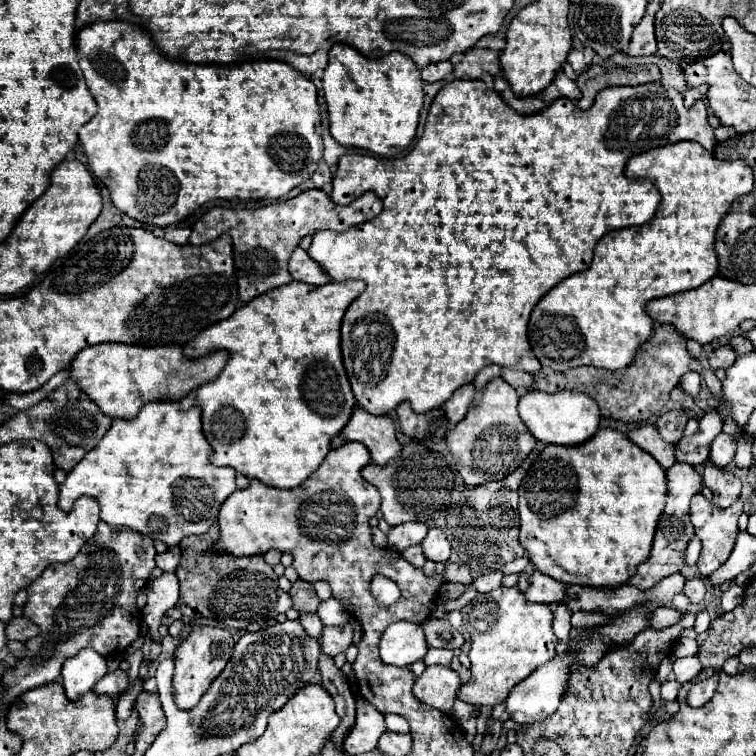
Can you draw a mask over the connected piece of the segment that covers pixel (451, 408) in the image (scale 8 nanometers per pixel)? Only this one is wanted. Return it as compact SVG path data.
M469 383L469 385L463 385L461 389L457 389L451 395L451 399L447 399L443 403L441 409L443 409L443 413L445 413L445 417L447 417L449 423L455 425L455 423L459 423L465 417L467 409L469 409L469 405L473 401L473 395L475 395L475 387Z

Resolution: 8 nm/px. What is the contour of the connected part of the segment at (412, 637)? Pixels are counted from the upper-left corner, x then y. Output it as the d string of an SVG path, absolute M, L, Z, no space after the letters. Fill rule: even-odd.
M399 621L385 629L379 643L379 657L385 665L409 667L421 661L427 653L427 643L421 625Z

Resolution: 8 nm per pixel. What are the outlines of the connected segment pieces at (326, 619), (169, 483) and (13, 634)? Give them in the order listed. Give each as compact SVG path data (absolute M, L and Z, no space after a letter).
M335 597L321 601L317 615L321 617L323 625L345 625L351 619L349 613L343 609L343 605L339 605L339 601Z
M149 403L149 405L145 405L145 407L139 411L139 415L137 415L135 419L129 419L129 421L115 419L115 421L113 421L113 425L111 425L111 429L105 433L105 437L71 469L71 473L67 473L67 479L59 485L59 501L57 501L57 505L59 505L61 511L67 513L67 511L71 511L73 503L75 503L79 497L93 497L93 499L99 503L99 507L101 507L101 519L103 519L107 525L111 525L111 527L129 527L129 529L133 529L133 531L139 531L139 533L151 537L153 541L159 539L159 541L163 541L167 547L173 547L173 545L177 545L183 537L187 537L187 535L207 533L209 527L213 527L213 525L217 523L217 513L219 513L221 503L237 489L237 487L235 487L235 469L211 465L211 463L209 463L209 455L211 455L211 453L213 453L213 451L211 451L211 445L207 443L207 439L205 439L205 435L203 435L203 431L201 431L201 415L199 415L199 409L197 409L197 407L191 407L189 411L183 413L183 411L179 409L179 403Z
M15 617L9 625L7 625L7 637L15 639L15 641L29 641L33 637L39 635L39 627L35 623L31 623L31 619L27 617Z

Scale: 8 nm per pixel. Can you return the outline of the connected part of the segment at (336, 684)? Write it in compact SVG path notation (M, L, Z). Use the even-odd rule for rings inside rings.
M321 657L319 661L319 671L323 675L323 687L327 689L327 693L333 697L335 707L337 707L337 715L341 717L339 727L335 729L335 733L331 735L331 739L335 741L335 745L341 749L341 743L345 739L345 735L349 733L351 725L355 723L355 699L351 695L349 683L343 677L341 669L335 667L333 659L329 657Z

